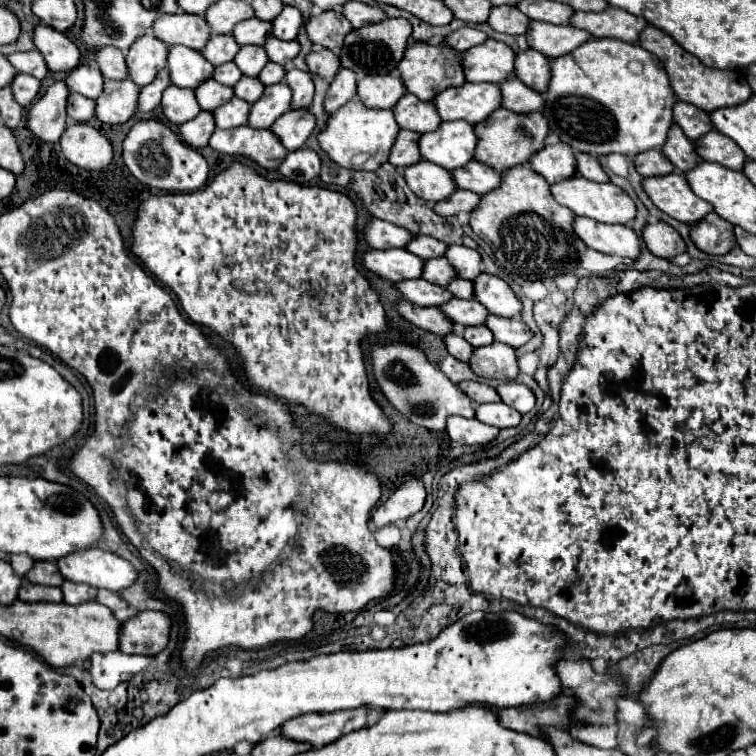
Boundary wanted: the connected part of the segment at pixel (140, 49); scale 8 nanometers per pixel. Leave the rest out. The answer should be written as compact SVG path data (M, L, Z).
M152 33L138 37L126 55L130 79L140 87L148 85L156 77L156 73L166 67L168 51L170 47L156 39L156 35Z

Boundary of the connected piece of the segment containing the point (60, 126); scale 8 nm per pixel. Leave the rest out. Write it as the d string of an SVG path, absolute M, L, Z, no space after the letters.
M56 81L46 89L46 93L32 105L28 113L28 129L44 139L58 141L66 129L66 103L68 103L68 85L66 81Z

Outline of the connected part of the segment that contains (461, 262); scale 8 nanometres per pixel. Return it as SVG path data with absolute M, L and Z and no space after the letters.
M450 245L446 251L446 257L456 267L456 273L462 279L474 281L482 273L482 267L480 267L482 257L476 249L470 249L464 245Z

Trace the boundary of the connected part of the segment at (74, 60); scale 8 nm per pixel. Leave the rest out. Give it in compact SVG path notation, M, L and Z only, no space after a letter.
M36 25L34 45L44 55L50 71L72 71L80 63L80 49L48 25Z

